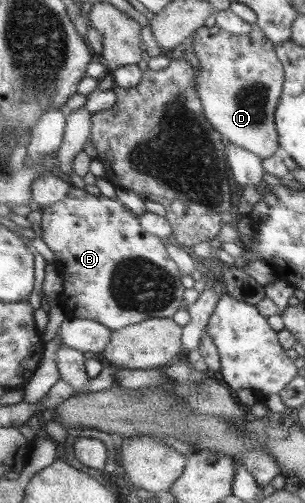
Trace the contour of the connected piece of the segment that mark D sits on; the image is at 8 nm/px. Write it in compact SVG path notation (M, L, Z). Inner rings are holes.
M254 23L250 32L244 36L229 34L217 24L213 27L202 27L191 38L191 50L199 60L200 70L197 71L197 89L205 107L206 116L229 143L235 144L258 158L268 158L279 149L276 123L273 121L278 97L284 82L284 67L276 56L276 47Z

